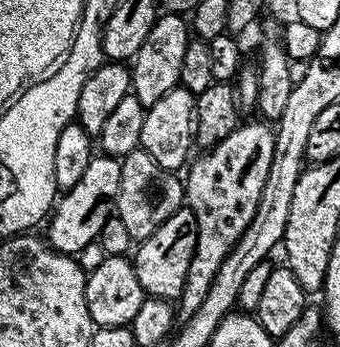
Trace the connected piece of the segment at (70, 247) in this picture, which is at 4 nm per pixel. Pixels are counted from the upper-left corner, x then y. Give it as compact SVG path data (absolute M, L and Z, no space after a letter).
M94 156L87 164L87 172L83 172L79 184L64 191L54 205L47 222L49 245L60 254L70 256L80 255L80 250L87 249L92 242L94 245L100 239L103 224L107 224L107 220L114 217L120 179L121 163L118 159L112 156Z

